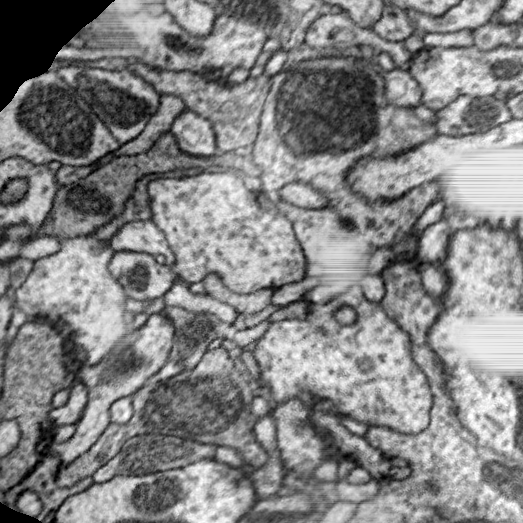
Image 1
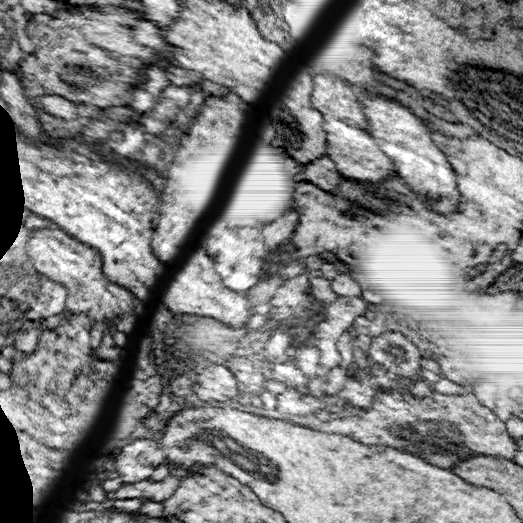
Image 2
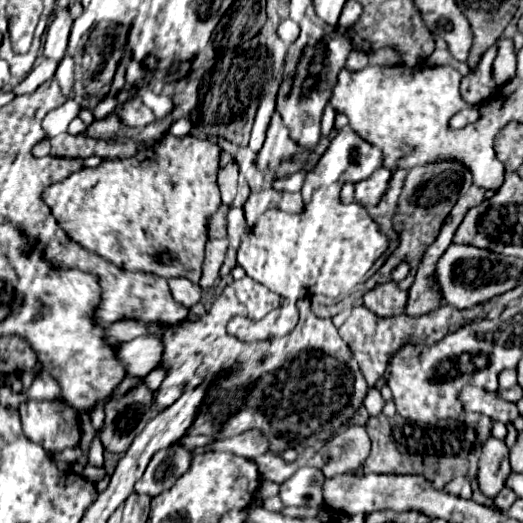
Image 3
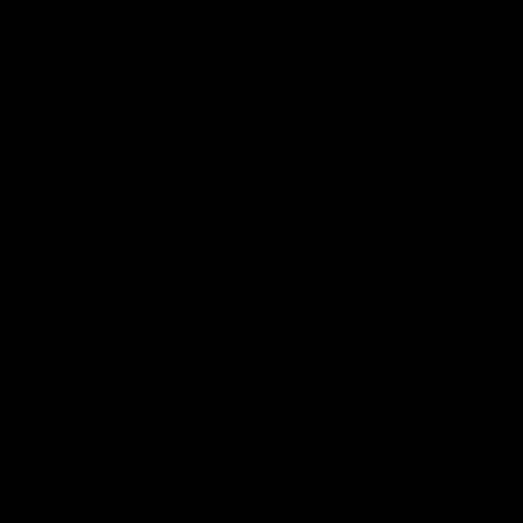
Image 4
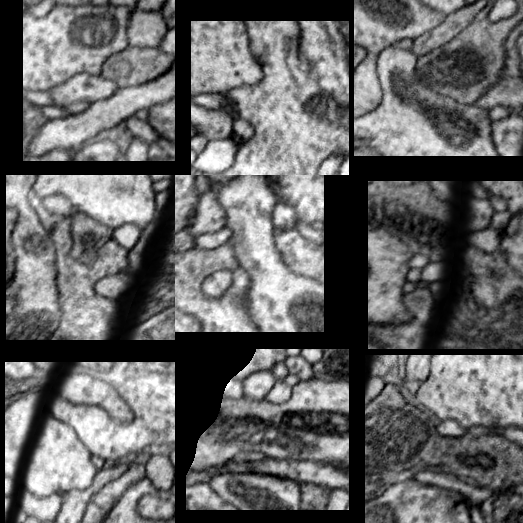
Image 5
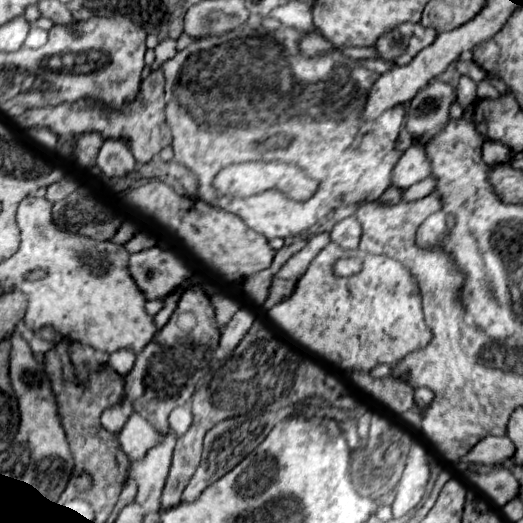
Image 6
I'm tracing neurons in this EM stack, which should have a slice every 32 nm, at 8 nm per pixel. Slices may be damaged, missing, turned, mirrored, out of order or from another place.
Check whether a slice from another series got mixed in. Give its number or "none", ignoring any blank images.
2

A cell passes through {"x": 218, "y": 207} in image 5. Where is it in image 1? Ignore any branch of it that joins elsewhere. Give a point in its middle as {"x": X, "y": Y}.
{"x": 432, "y": 244}

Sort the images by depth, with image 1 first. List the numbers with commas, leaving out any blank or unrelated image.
1, 3, 6, 5

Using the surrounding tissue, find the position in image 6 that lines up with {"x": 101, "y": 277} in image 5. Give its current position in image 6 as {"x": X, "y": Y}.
{"x": 103, "y": 410}

